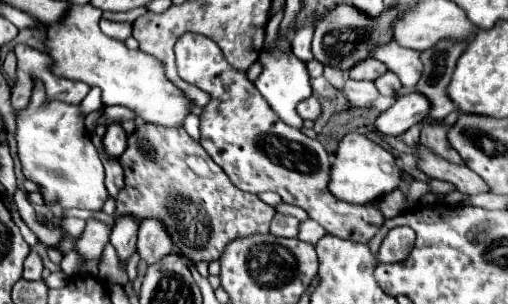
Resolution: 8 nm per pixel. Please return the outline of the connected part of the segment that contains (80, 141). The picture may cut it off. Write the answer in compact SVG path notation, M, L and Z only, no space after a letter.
M34 81L30 107L16 117L18 131L18 157L24 177L40 185L46 205L54 217L62 217L66 207L78 207L88 211L100 211L108 191L104 185L104 167L84 127L84 117L79 106L54 101L46 105L46 91L42 81Z

